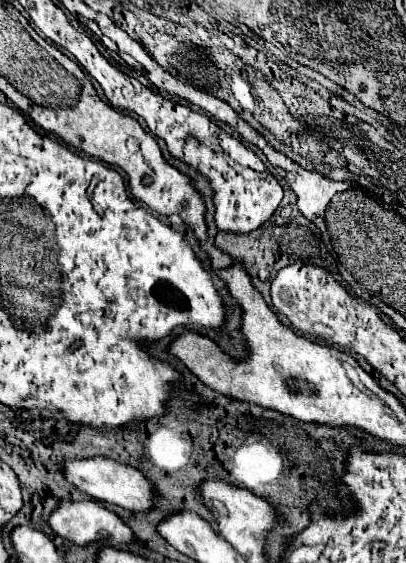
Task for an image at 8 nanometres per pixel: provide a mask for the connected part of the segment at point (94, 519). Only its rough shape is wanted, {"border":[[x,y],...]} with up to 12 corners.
{"border":[[62,501],[50,527],[64,539],[128,545],[134,531],[96,501]]}

